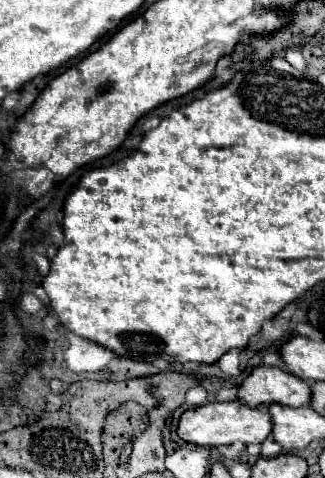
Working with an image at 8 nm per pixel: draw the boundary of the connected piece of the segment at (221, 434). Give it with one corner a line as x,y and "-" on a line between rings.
240,401
230,403
206,403
200,407
192,407
182,413
178,423
178,437
186,443
200,447
218,447
232,443
262,443
272,431
272,421
266,411
252,409
242,405

